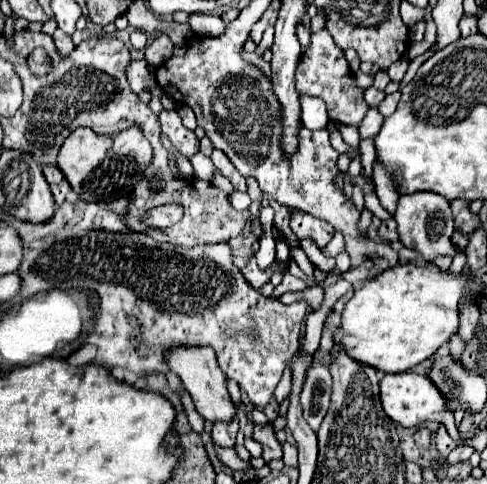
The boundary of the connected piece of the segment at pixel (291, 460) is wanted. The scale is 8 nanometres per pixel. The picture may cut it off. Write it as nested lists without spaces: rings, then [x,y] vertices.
[[[285,442],[282,444],[283,447],[283,462],[286,466],[298,468],[298,450],[294,445],[290,445]]]

